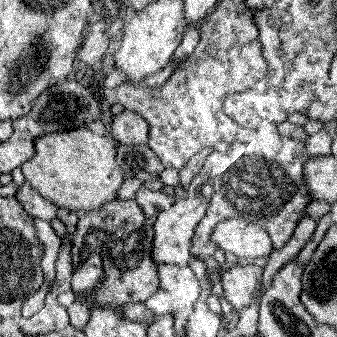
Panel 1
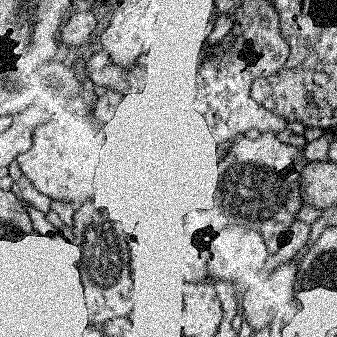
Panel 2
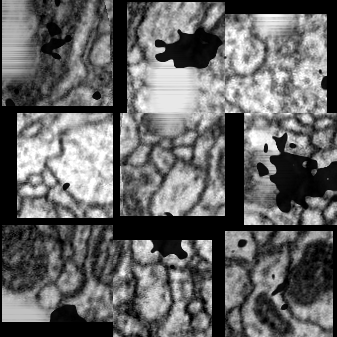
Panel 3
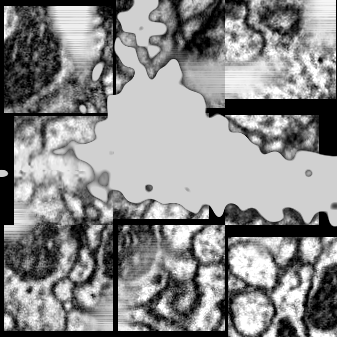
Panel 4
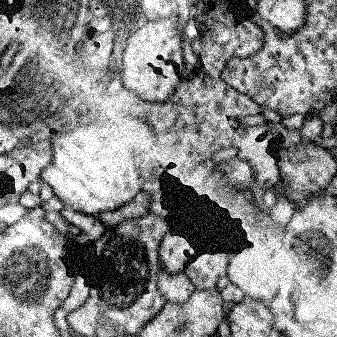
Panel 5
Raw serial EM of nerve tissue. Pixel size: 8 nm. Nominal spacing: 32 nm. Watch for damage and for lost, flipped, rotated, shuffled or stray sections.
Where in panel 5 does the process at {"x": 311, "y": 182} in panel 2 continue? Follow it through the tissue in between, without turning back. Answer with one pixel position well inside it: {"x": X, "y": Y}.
{"x": 307, "y": 170}

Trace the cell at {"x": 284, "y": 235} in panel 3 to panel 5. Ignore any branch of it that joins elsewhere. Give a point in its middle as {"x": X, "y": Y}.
{"x": 283, "y": 213}

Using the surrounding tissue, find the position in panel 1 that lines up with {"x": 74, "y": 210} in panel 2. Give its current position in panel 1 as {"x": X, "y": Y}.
{"x": 79, "y": 217}

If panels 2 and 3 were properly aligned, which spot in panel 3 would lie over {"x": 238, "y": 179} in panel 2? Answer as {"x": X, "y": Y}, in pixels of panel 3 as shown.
{"x": 248, "y": 167}

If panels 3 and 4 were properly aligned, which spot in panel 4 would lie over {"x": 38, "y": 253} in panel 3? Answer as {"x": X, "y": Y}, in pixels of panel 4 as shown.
{"x": 52, "y": 245}

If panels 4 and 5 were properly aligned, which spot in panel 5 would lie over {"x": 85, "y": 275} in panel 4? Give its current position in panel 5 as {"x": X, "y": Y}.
{"x": 81, "y": 303}

